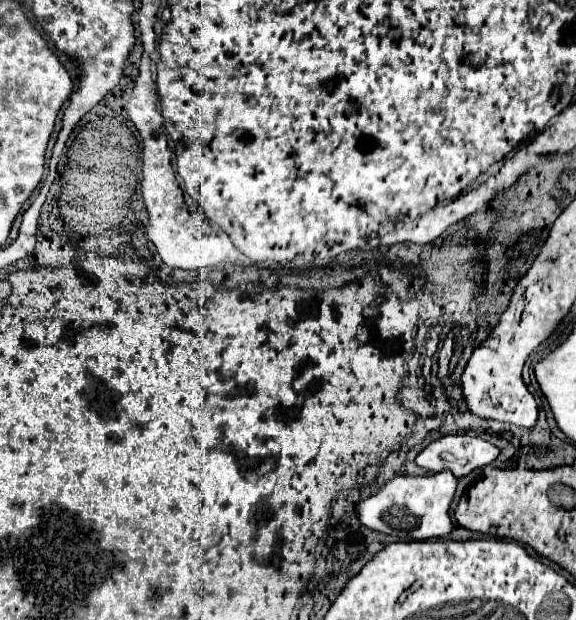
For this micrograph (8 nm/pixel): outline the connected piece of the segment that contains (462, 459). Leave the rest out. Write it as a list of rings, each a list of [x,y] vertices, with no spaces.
[[[445,435],[429,443],[417,457],[415,463],[425,471],[437,473],[441,469],[451,469],[455,477],[465,477],[477,467],[493,463],[499,449],[479,437],[469,435]]]

